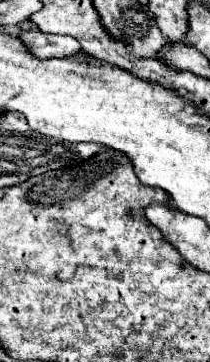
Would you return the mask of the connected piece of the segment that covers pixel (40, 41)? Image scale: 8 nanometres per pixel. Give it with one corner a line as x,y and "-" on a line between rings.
39,29
35,31
21,31
21,41
25,47
35,53
37,59
51,59
51,57
65,57
67,55
67,43
55,43
53,35
47,35

